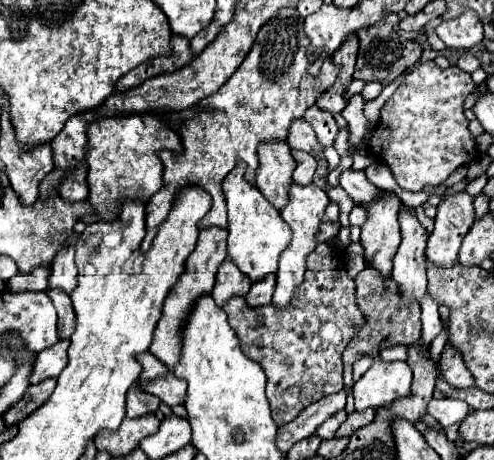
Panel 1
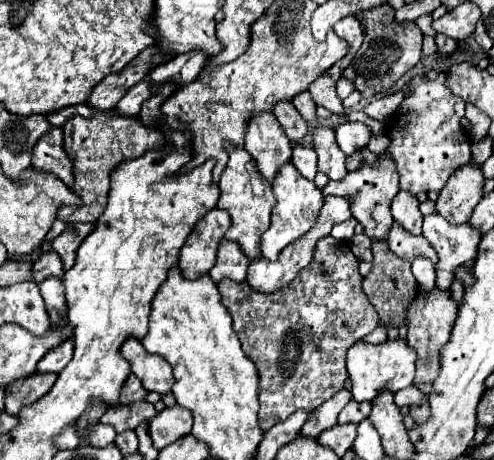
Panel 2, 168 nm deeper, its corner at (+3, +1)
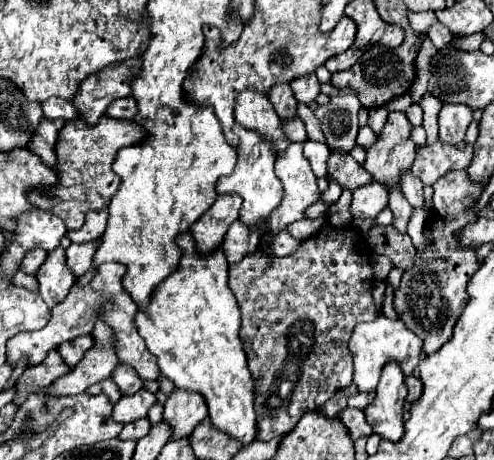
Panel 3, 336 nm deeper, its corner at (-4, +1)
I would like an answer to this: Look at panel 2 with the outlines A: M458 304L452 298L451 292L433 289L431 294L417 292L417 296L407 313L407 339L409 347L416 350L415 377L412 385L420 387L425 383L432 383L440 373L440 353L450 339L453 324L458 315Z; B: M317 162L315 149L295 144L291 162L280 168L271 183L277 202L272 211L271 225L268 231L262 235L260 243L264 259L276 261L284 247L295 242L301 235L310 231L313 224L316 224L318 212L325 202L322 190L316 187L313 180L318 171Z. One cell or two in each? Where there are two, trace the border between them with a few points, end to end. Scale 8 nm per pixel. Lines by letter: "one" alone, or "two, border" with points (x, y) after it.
A: one
B: two, border (291, 161), (291, 164), (300, 173), (312, 180)

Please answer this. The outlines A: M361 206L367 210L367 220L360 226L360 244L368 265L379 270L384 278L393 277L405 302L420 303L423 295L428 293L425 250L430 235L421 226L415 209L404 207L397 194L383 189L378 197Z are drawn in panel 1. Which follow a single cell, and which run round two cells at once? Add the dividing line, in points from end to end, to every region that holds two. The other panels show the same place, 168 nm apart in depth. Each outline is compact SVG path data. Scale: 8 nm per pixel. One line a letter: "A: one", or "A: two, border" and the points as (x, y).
A: two, border (403, 206), (397, 213), (401, 239), (392, 257), (391, 275)

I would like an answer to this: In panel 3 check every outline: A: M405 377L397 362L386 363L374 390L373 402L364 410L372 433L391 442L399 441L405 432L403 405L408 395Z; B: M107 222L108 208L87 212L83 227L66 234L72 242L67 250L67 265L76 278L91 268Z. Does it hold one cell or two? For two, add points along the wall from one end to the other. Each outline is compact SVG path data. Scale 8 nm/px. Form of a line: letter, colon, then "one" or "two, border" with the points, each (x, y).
A: one
B: two, border (99, 240), (85, 242), (72, 244)

